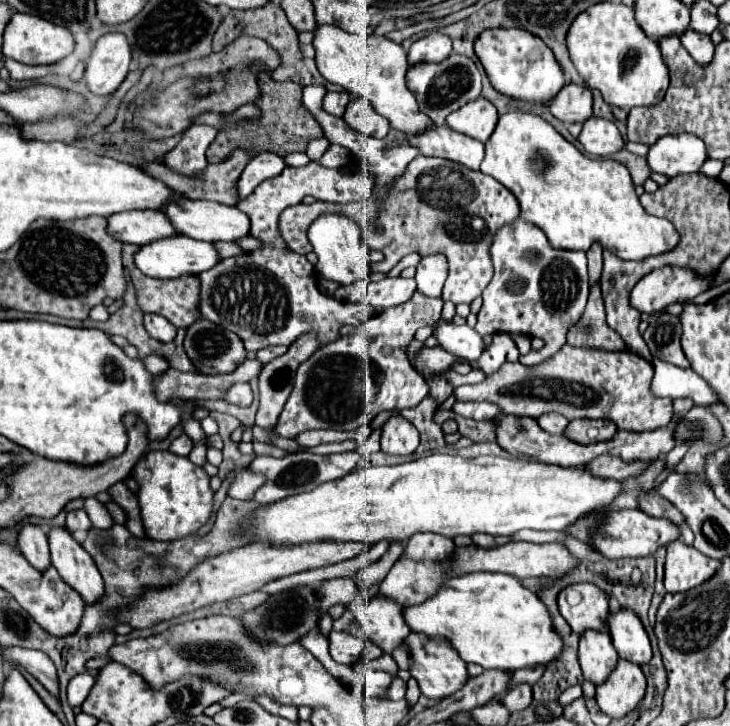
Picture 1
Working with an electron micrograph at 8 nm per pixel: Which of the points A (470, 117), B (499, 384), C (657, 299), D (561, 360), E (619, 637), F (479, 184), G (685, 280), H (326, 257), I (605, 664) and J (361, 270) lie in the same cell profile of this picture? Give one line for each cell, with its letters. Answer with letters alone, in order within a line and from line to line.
A
B D
C G
E
F
H J
I

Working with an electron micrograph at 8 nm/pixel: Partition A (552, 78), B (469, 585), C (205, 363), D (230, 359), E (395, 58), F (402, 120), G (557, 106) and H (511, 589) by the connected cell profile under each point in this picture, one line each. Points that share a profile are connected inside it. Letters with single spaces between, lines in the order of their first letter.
A
B H
C D
E F
G

